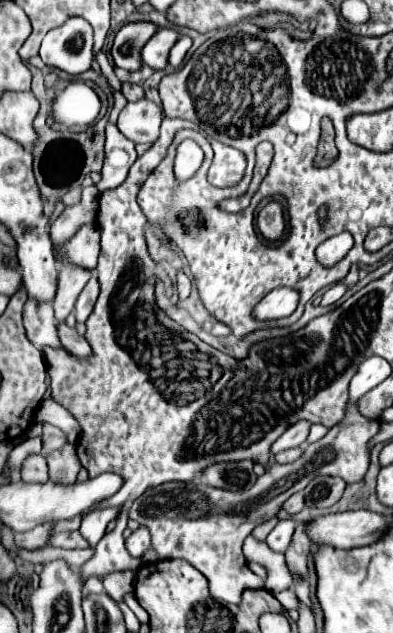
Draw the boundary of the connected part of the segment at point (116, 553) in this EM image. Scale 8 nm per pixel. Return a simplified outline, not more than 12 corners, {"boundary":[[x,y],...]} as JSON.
{"boundary":[[129,503],[121,507],[117,527],[79,567],[83,583],[93,575],[137,571],[143,559],[131,557],[121,533]]}

